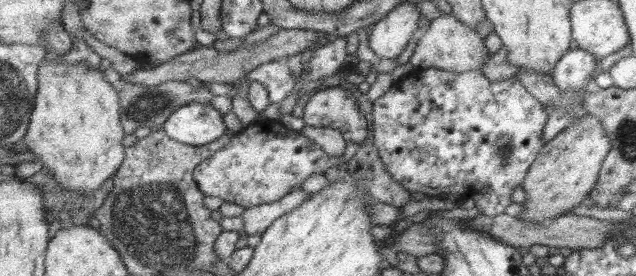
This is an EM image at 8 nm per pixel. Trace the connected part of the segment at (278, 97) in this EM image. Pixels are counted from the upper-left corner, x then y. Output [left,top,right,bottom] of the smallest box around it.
[245,59,298,104]

